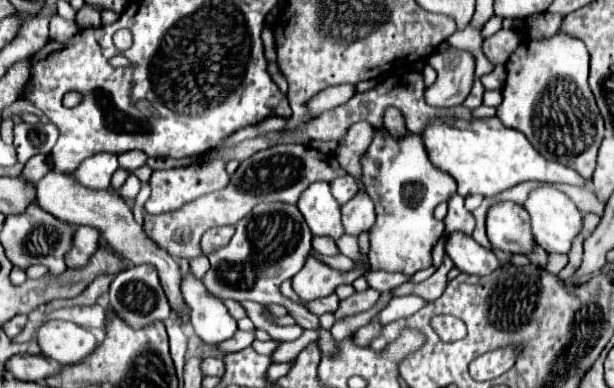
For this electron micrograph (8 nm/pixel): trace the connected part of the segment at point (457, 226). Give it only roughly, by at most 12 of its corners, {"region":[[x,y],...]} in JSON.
{"region":[[452,195],[444,219],[448,233],[472,235],[474,215]]}

